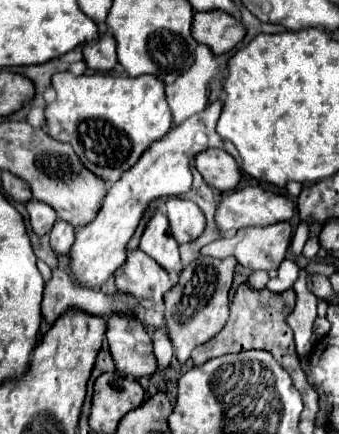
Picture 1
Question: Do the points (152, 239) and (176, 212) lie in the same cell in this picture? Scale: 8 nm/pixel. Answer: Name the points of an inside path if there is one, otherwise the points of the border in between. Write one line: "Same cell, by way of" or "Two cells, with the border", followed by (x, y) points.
Two cells, with the border (162, 206), (164, 211), (166, 211), (171, 234), (180, 245)

